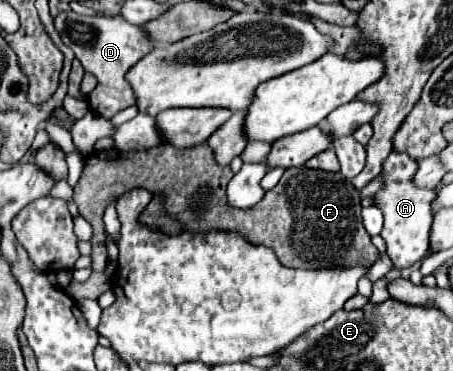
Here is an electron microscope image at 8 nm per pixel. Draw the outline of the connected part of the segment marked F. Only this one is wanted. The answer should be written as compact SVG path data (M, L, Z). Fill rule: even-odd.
M206 140L182 150L170 144L152 148L152 156L148 150L120 152L120 162L116 148L90 154L84 160L84 174L74 188L74 202L93 228L90 240L92 274L86 282L68 286L66 294L76 302L84 298L98 300L110 288L104 274L106 246L102 214L110 198L120 198L130 188L146 188L154 194L162 192L166 196L166 210L182 222L184 230L238 230L250 242L274 248L278 260L290 268L336 268L350 264L372 266L378 258L378 250L372 246L370 234L362 224L360 194L346 178L342 178L342 174L310 170L304 166L290 168L282 174L278 186L268 190L250 210L234 210L234 206L226 202L226 186L232 176L230 166L218 166L218 162L214 162L214 154Z

